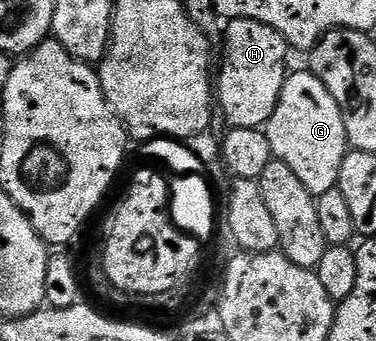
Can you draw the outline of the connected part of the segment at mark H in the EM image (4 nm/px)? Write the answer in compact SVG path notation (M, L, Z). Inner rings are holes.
M231 19L227 22L226 48L216 71L216 107L222 110L227 128L265 128L284 89L288 74L286 51L286 38L260 21Z

